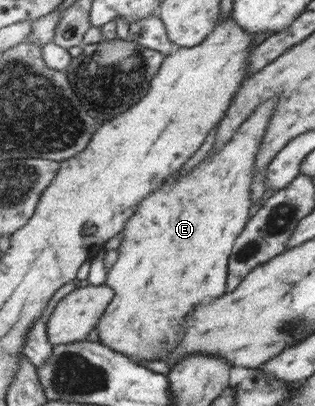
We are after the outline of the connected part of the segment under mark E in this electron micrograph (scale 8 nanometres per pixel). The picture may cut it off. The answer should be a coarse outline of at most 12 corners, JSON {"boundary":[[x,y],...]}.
{"boundary":[[277,97],[125,224],[98,342],[156,361],[227,283]]}

